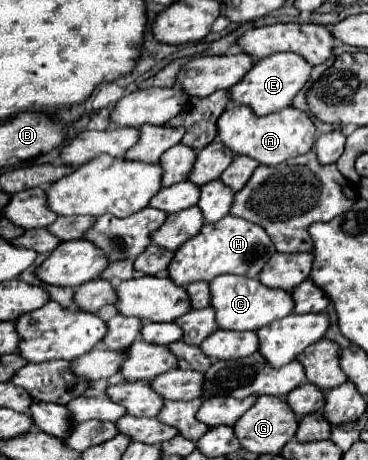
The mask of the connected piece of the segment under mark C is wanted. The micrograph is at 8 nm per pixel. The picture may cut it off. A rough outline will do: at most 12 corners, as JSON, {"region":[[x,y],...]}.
{"region":[[250,277],[210,281],[220,329],[256,331],[294,309]]}

